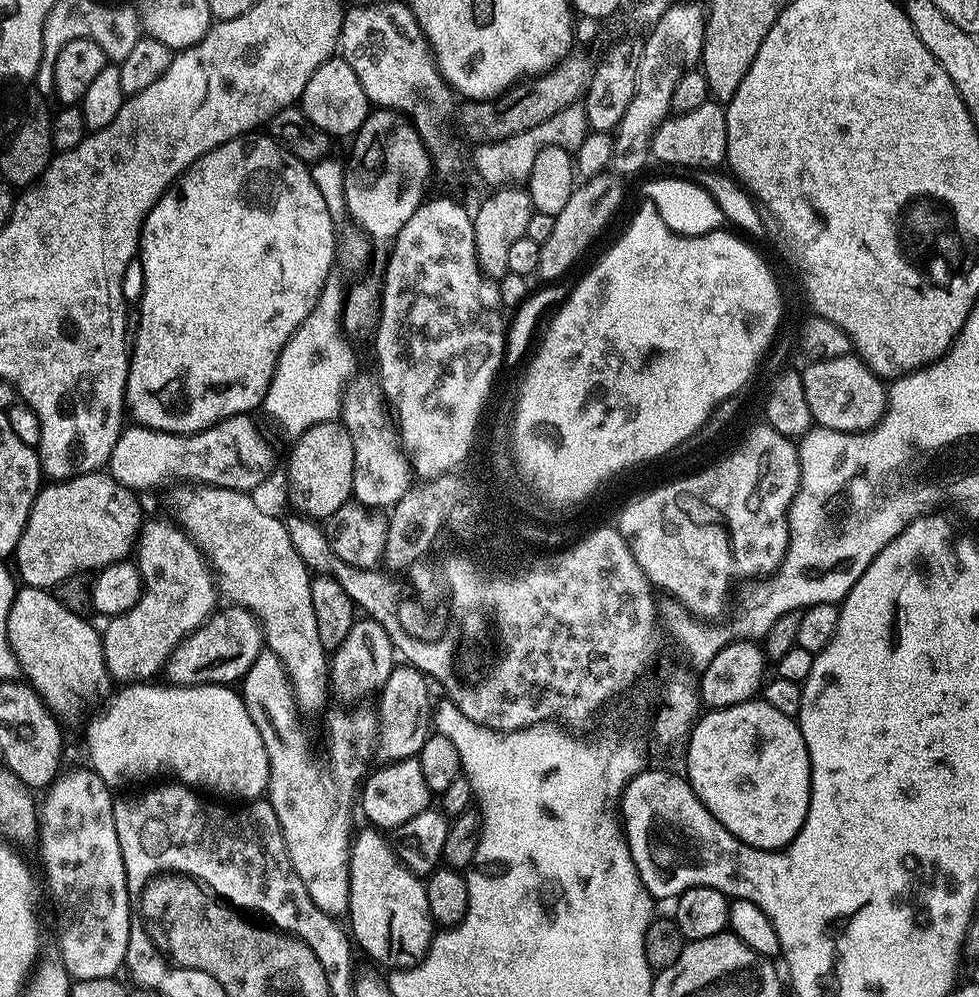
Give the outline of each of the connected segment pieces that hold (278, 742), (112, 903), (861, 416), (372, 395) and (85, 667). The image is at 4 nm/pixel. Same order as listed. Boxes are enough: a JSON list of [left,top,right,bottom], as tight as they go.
[[242,650,380,918],[38,766,131,981],[802,354,888,432],[342,378,412,510],[8,587,110,721]]

